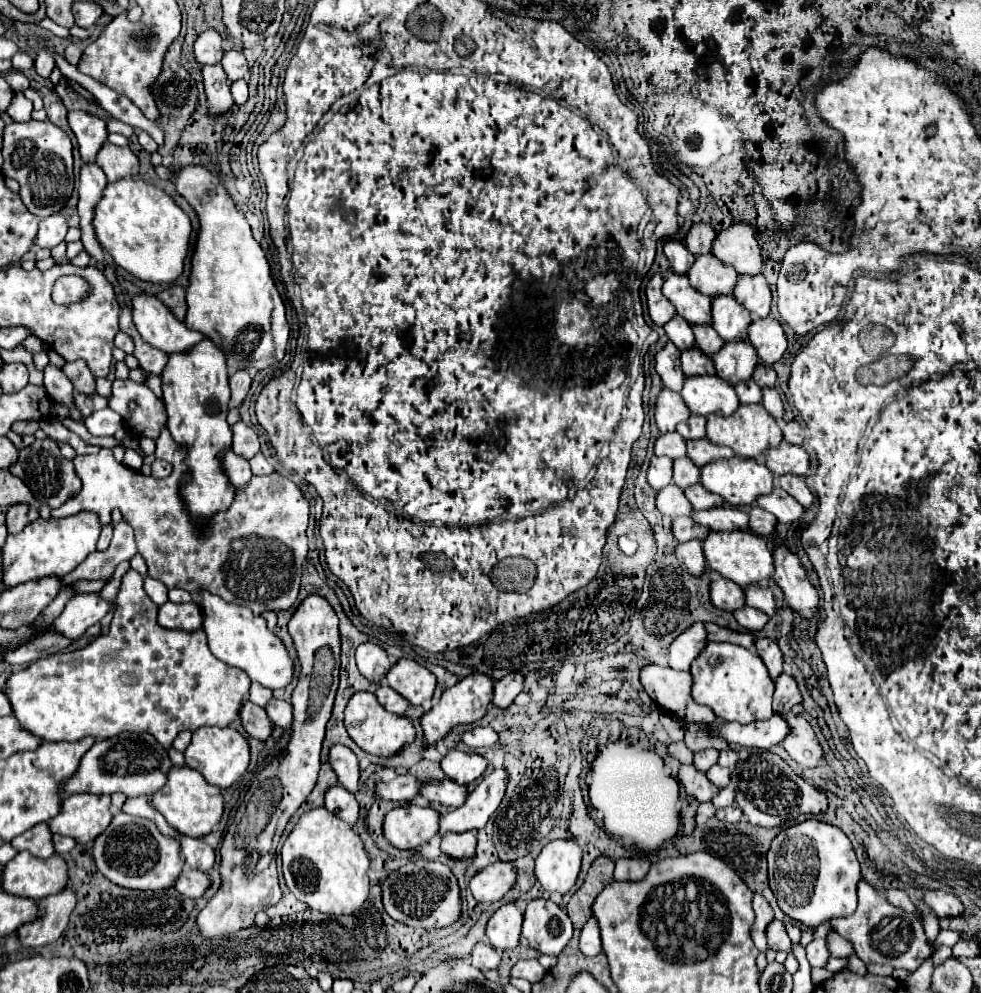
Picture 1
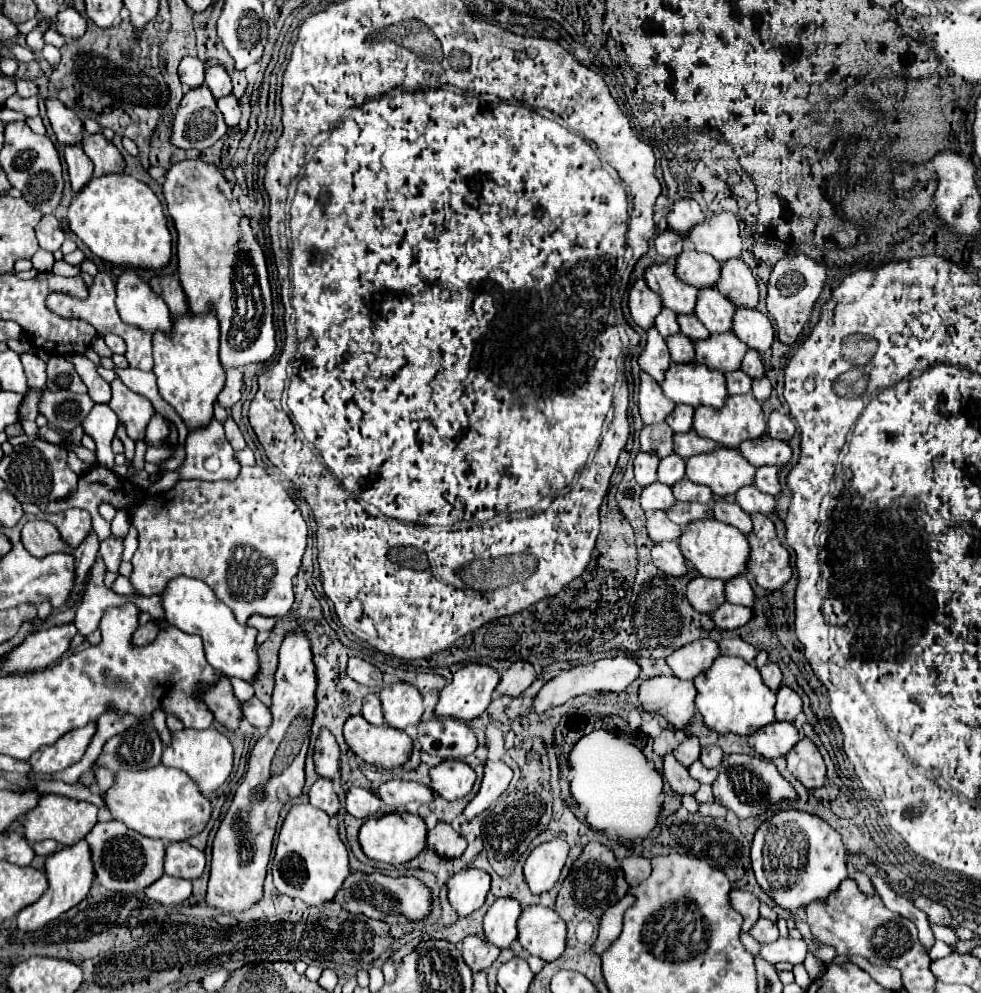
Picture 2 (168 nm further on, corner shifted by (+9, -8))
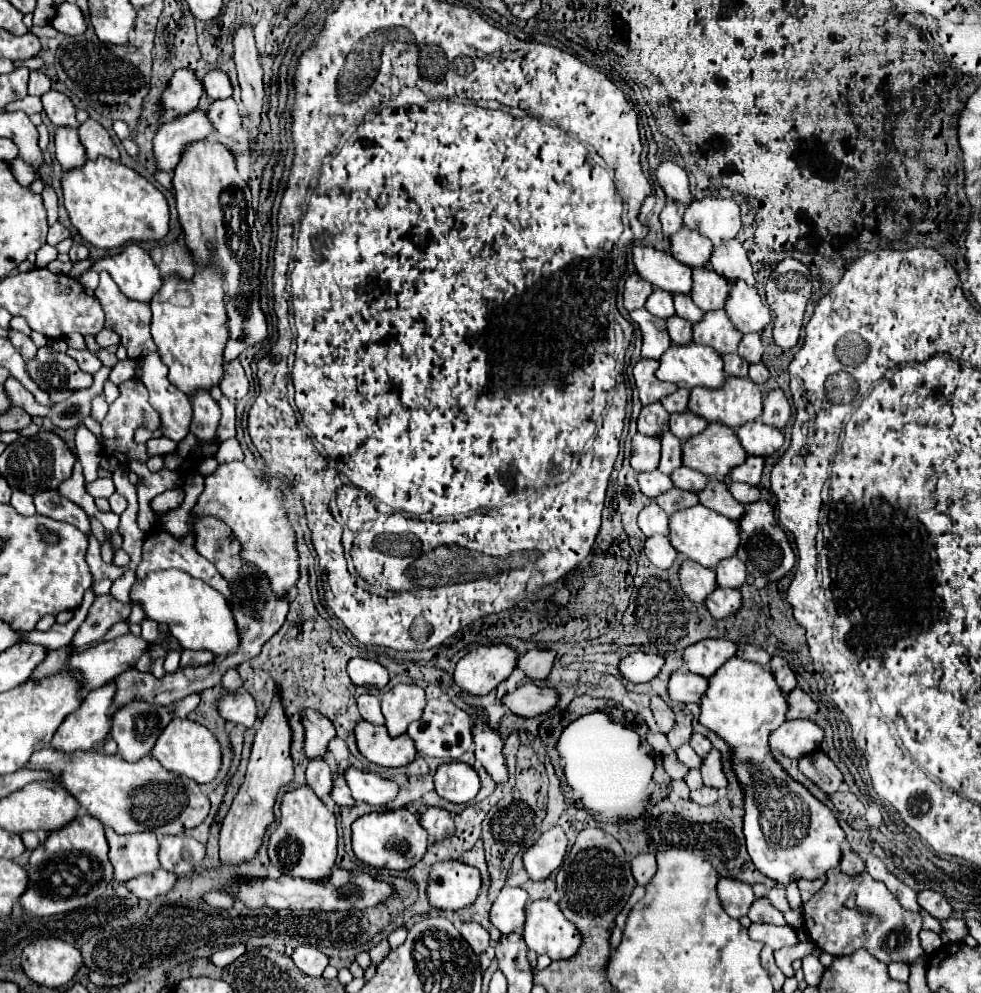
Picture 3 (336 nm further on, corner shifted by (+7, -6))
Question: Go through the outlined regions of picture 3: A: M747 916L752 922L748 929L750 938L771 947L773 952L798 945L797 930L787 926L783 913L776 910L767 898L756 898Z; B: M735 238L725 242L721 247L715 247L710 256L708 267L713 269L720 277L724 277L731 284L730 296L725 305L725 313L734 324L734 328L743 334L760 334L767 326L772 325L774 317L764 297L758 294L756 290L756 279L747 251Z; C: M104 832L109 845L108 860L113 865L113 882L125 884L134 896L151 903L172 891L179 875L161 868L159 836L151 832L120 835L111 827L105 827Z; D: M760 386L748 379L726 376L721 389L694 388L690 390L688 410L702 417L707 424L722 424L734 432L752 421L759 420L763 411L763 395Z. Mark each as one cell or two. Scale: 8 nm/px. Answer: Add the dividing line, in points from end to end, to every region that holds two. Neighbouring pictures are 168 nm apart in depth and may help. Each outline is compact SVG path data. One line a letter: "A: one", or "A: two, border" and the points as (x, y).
A: two, border (752, 923), (770, 923), (786, 926)
B: two, border (731, 284), (738, 280), (743, 280), (749, 285), (755, 286)
C: two, border (160, 868), (142, 875), (124, 883)
D: one

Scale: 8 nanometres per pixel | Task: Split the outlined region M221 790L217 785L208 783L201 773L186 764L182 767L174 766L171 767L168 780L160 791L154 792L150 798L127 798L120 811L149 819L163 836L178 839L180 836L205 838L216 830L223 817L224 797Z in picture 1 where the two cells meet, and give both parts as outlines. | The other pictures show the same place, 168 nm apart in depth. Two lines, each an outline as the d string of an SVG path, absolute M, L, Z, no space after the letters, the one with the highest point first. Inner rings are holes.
M185 764L182 767L171 767L165 786L154 792L150 801L181 836L205 838L216 830L223 817L224 797L221 790L217 785L208 783L201 773Z
M139 796L131 797L125 800L123 807L120 809L127 814L131 814L137 817L143 817L152 821L157 830L163 834L163 836L169 836L172 838L180 838L181 833L174 829L167 823L163 815L157 811L157 808L151 803L150 798Z

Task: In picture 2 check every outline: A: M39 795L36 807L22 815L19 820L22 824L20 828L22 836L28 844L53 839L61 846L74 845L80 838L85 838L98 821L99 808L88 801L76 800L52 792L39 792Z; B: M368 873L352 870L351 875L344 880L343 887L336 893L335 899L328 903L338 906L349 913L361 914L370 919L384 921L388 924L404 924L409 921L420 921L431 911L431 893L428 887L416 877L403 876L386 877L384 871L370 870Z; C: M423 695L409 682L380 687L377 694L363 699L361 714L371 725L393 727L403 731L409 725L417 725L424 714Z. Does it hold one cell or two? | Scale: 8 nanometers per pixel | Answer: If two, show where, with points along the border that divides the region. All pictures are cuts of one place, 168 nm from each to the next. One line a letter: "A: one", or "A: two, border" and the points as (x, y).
A: one
B: one
C: two, border (377, 694), (381, 709), (385, 723)

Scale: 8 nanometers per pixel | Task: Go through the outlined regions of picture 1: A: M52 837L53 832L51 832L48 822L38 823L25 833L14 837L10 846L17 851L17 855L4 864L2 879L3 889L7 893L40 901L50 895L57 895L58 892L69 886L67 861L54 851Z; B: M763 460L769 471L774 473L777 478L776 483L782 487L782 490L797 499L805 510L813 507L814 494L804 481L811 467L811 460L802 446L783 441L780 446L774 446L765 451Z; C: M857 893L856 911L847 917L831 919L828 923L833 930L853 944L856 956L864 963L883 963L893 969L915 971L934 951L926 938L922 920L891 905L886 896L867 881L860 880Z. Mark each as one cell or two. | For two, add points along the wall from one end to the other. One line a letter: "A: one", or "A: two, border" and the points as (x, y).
A: two, border (17, 852), (26, 849), (36, 856), (43, 858), (55, 853)
B: two, border (776, 477), (792, 473), (803, 478)
C: one

